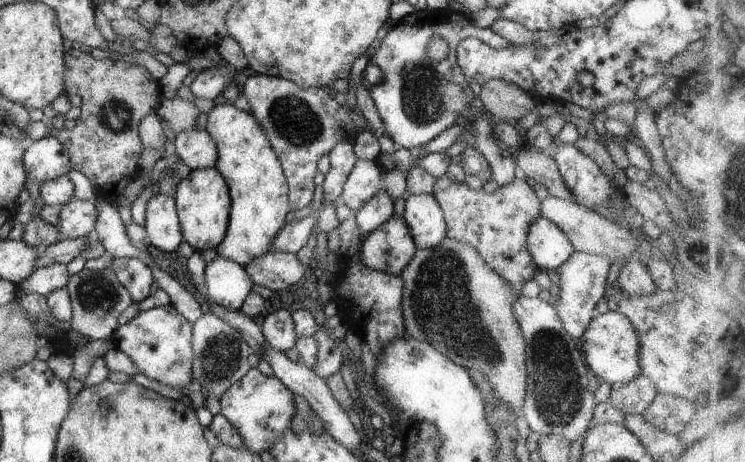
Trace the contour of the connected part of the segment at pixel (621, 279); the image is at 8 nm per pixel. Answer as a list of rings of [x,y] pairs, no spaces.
[[[636,259],[620,264],[617,278],[618,286],[630,295],[650,296],[658,289],[658,284],[652,280],[646,264]]]

